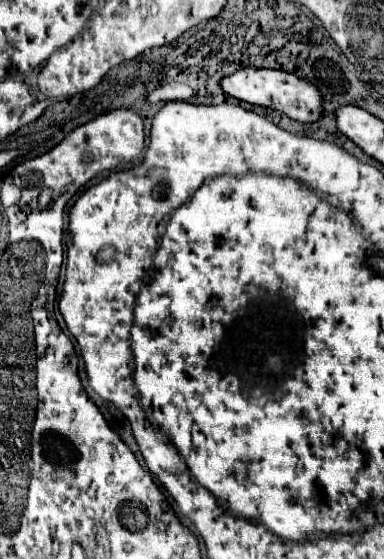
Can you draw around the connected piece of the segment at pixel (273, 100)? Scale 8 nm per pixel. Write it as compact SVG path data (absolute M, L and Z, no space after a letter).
M244 67L238 69L232 75L226 75L220 81L220 87L226 95L238 99L238 101L246 101L250 105L262 105L262 107L270 107L270 109L278 109L282 113L286 113L288 117L296 119L296 121L304 121L304 123L312 123L320 119L322 113L322 101L320 101L320 91L306 79L296 77L294 73L286 73L286 71L276 71L276 69L256 69L256 67Z

